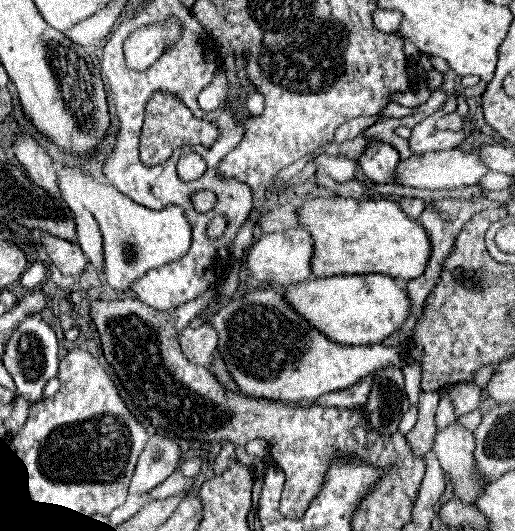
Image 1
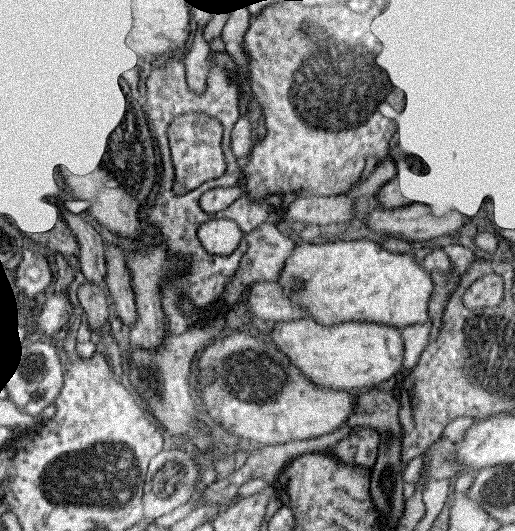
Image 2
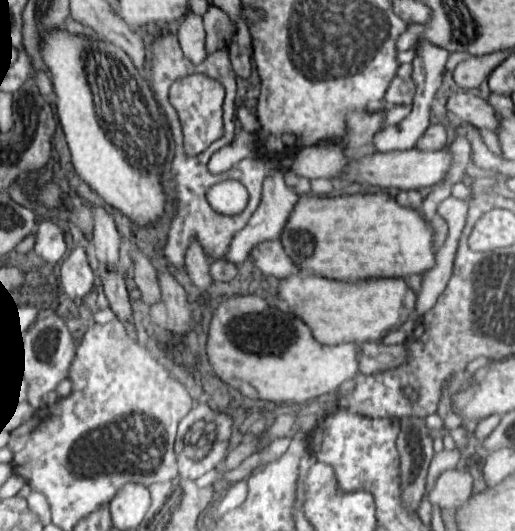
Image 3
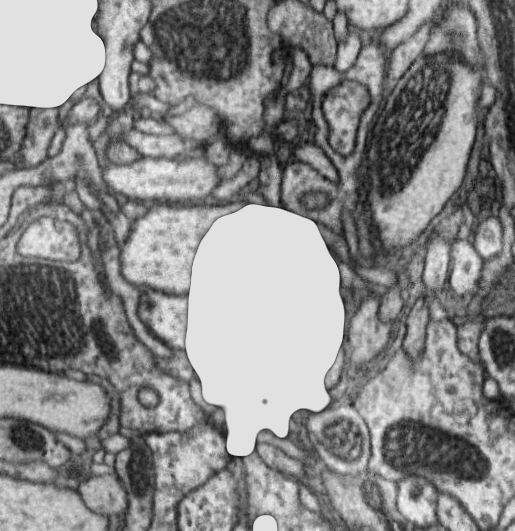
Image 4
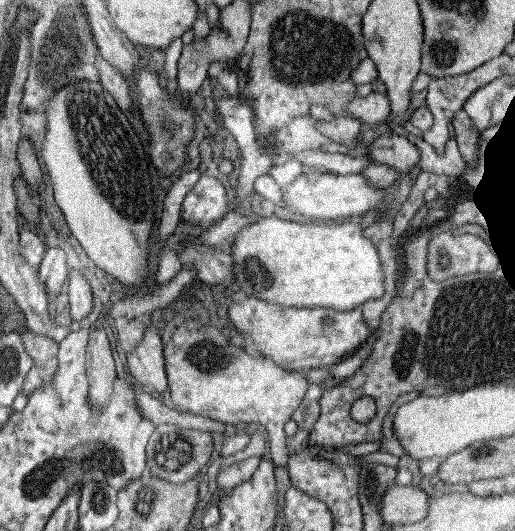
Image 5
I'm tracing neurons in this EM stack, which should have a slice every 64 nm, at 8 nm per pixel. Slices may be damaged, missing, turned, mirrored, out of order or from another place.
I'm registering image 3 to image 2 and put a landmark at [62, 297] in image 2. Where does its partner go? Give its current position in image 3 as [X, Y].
[75, 271]

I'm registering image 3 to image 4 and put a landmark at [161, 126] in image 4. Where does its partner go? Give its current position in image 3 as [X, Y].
[380, 118]

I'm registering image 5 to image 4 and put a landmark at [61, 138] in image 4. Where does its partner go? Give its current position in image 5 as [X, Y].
[451, 154]

